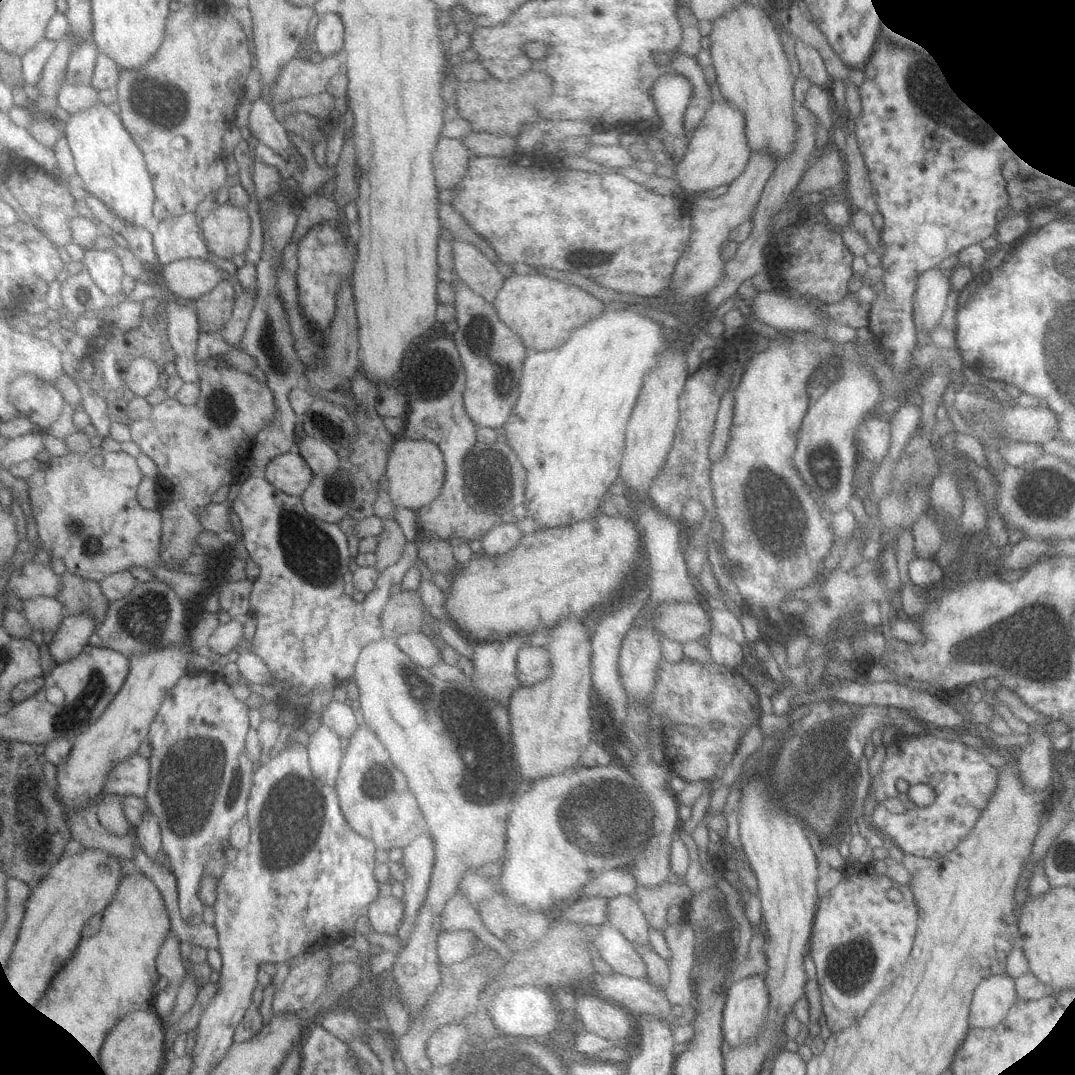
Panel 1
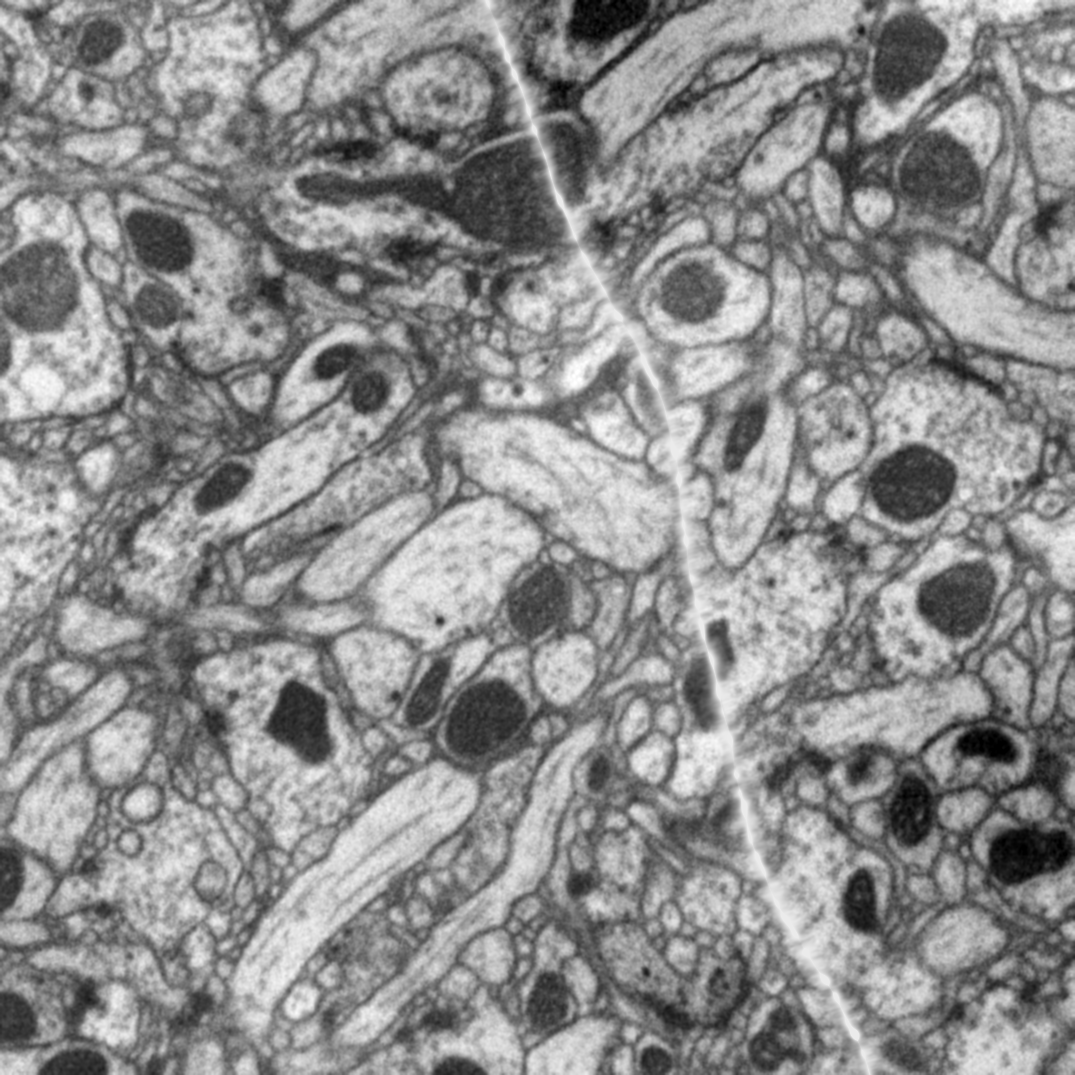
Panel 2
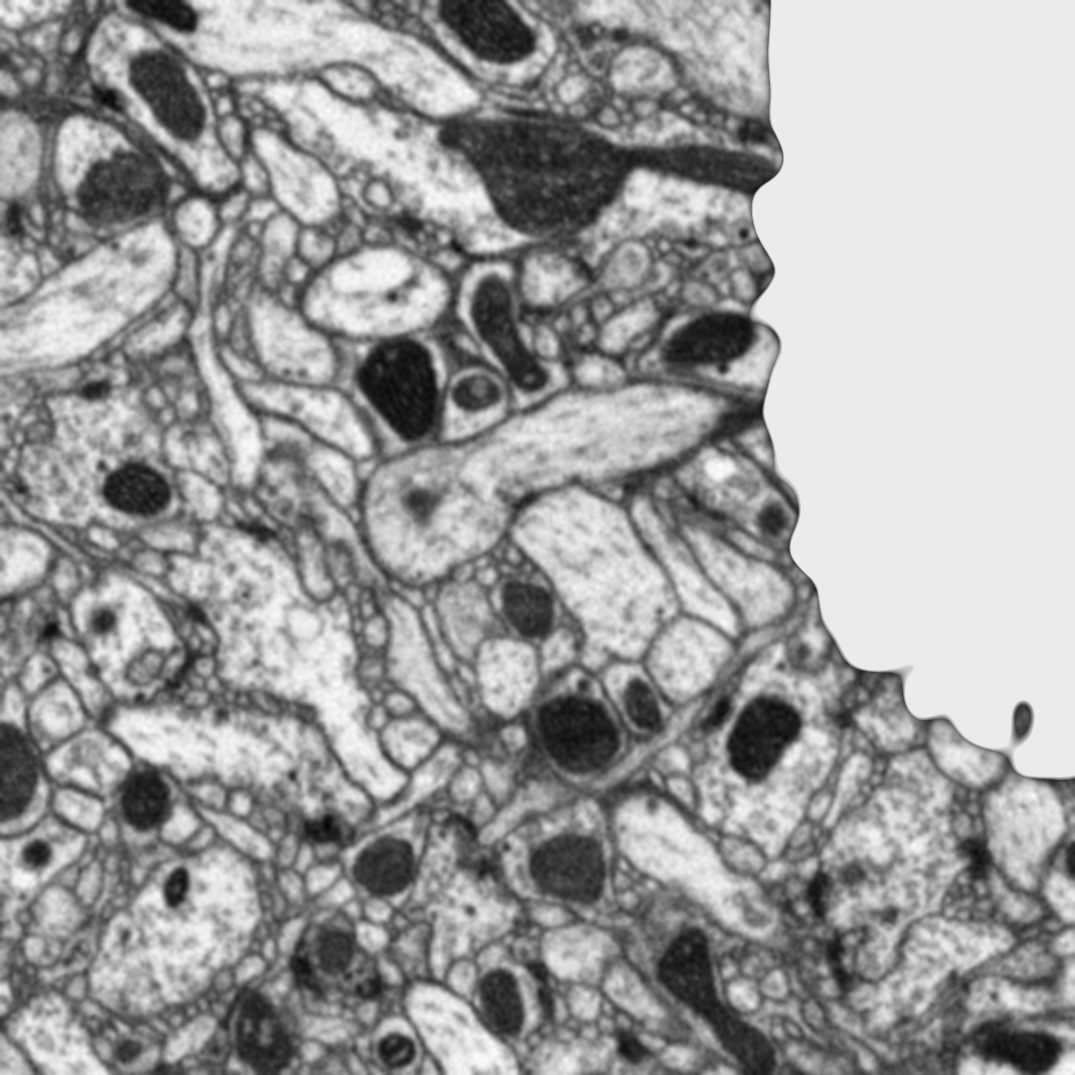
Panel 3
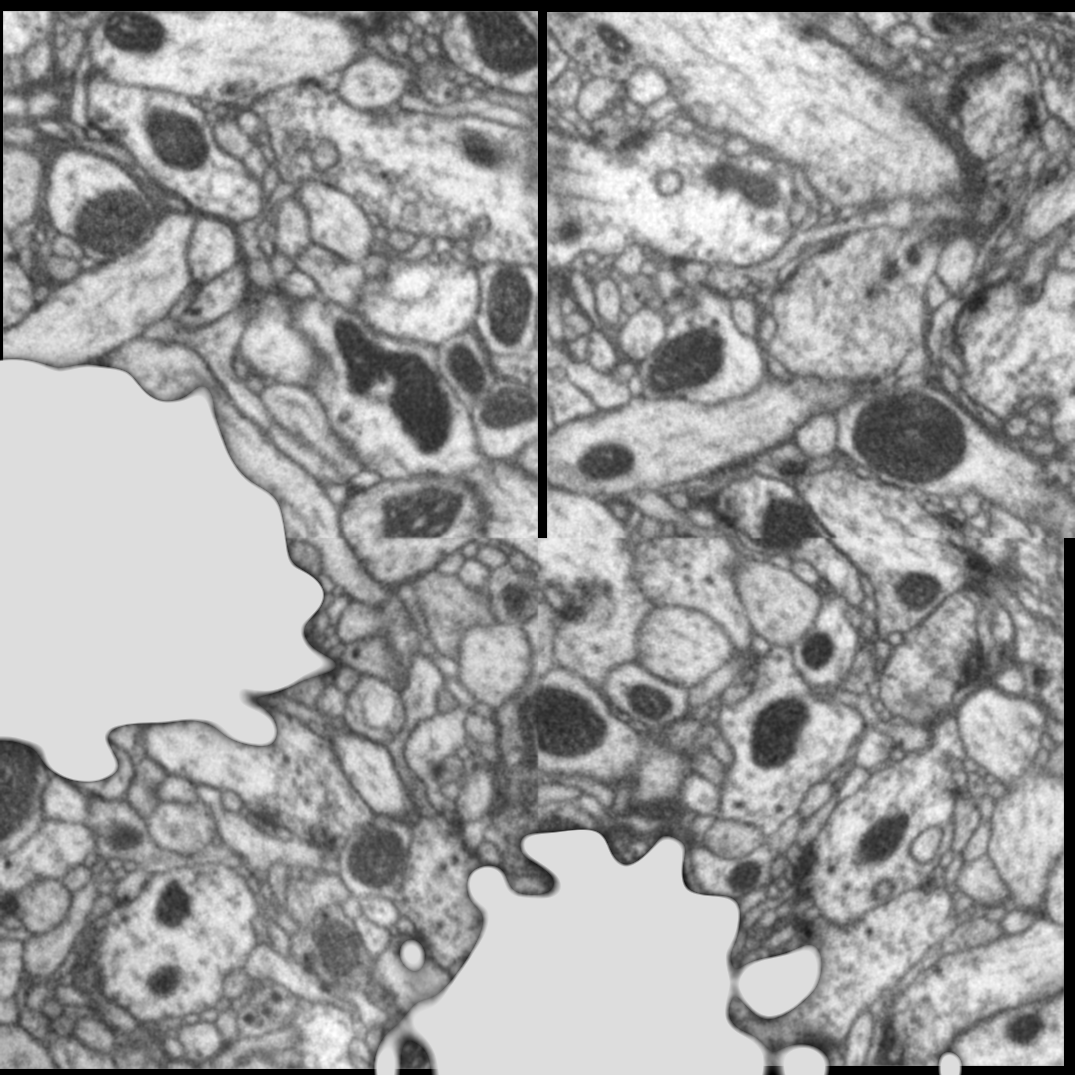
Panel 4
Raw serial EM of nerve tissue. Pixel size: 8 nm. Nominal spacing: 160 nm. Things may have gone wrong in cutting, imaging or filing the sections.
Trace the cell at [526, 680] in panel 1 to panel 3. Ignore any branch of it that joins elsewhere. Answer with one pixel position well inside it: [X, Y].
[477, 398]

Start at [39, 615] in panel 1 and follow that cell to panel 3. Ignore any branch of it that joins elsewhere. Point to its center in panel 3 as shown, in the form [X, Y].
[90, 883]

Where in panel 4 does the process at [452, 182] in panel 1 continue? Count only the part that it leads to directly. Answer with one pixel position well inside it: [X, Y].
[734, 841]

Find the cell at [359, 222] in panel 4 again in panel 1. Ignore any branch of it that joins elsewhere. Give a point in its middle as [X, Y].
[650, 1069]

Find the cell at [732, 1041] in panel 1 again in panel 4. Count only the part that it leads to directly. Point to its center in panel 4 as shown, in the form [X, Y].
[371, 85]

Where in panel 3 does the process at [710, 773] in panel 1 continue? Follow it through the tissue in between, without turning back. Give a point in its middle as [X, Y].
[548, 279]

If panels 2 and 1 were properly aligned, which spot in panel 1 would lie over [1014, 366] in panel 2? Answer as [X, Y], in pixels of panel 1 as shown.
[294, 990]

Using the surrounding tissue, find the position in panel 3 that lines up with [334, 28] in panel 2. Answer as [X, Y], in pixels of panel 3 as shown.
[752, 5]

